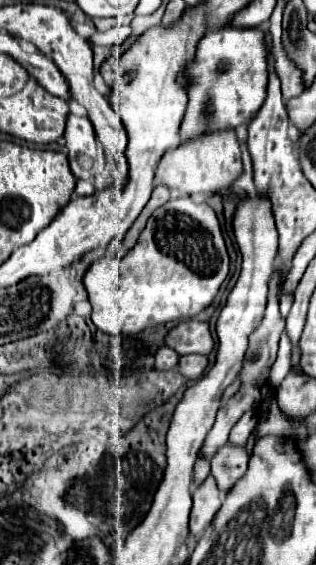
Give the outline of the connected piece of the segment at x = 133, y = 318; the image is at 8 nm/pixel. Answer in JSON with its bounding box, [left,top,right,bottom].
[82,198,228,338]

